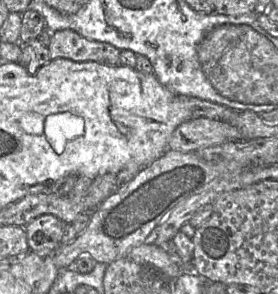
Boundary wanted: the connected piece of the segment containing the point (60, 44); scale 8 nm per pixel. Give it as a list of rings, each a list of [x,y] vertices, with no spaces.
[[[65,29],[51,34],[48,51],[51,60],[65,58],[75,62],[93,61],[109,66],[120,65],[120,50],[105,42],[92,41]]]

